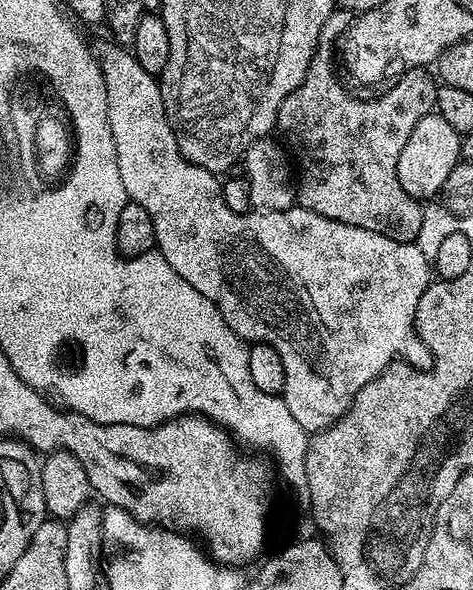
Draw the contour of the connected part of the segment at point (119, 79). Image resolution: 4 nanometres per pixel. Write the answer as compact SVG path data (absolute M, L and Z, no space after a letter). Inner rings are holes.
M107 41L107 43L97 44L95 42L92 50L104 77L104 89L108 101L108 123L112 129L112 141L116 141L116 165L120 168L120 181L124 181L127 200L131 203L139 203L148 213L148 217L152 217L154 242L157 251L164 257L164 261L168 261L168 265L172 265L172 269L176 269L176 273L180 273L180 277L184 277L184 281L188 281L188 285L192 285L192 289L204 293L204 297L208 297L208 301L212 301L212 305L216 305L216 309L220 309L224 321L232 331L238 334L239 340L267 343L272 345L272 349L276 349L276 353L280 353L280 357L284 357L286 384L282 390L282 400L288 405L292 417L296 417L297 423L307 433L323 431L325 427L331 427L337 419L342 418L352 405L356 393L360 393L360 389L364 389L364 385L368 385L391 363L404 357L405 362L412 367L419 369L433 367L432 353L428 349L428 345L424 345L424 341L414 328L416 305L420 305L420 297L424 297L426 288L432 282L431 260L426 259L424 253L420 253L417 242L396 241L392 237L384 237L380 233L372 233L368 229L344 225L340 221L320 217L320 213L312 213L297 205L293 205L286 211L259 211L244 215L232 213L232 209L228 209L228 205L224 205L222 183L219 176L213 171L192 165L192 161L188 161L184 157L184 153L180 153L180 147L176 145L176 135L166 116L159 80L150 75L148 69L144 69L144 65L140 65L140 61L136 61L133 50L127 49L121 43Z

